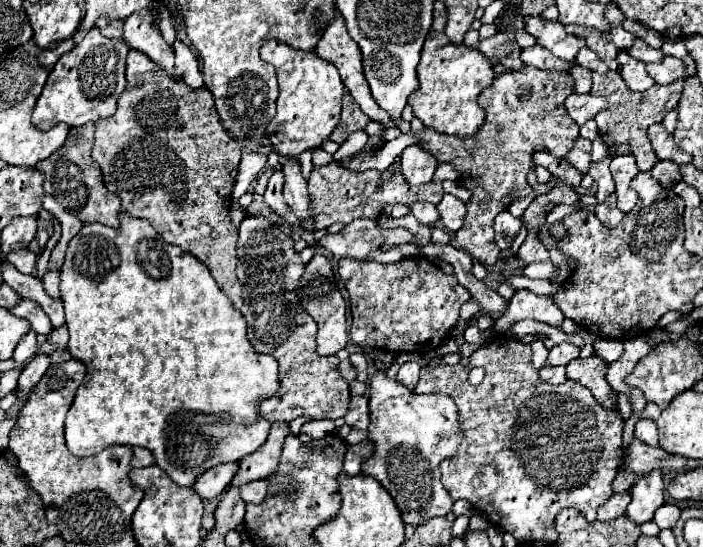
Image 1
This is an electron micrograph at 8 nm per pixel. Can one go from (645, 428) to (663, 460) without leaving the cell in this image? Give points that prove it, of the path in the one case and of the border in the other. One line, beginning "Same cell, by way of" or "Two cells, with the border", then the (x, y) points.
Two cells, with the border (635, 438), (639, 439), (640, 441), (642, 441), (642, 443), (645, 443), (646, 445), (650, 445), (650, 447), (659, 446)

